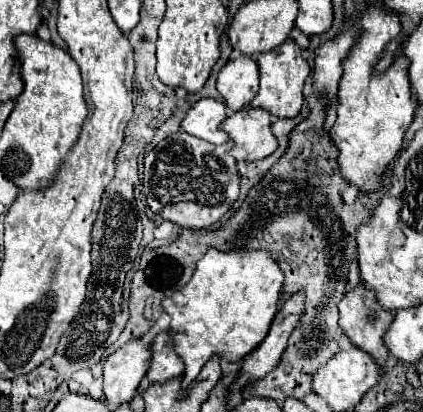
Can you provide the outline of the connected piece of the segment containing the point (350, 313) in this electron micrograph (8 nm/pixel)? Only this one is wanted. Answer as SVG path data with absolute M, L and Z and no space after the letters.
M357 285L355 289L351 289L351 291L345 293L345 297L339 303L339 313L341 313L339 325L341 325L343 333L349 337L351 345L367 351L375 359L375 363L381 367L381 373L385 373L389 353L387 353L385 343L383 343L383 335L385 335L387 327L391 325L393 315L387 313L383 307L379 307L379 303L375 301L373 291L367 291L363 285Z

